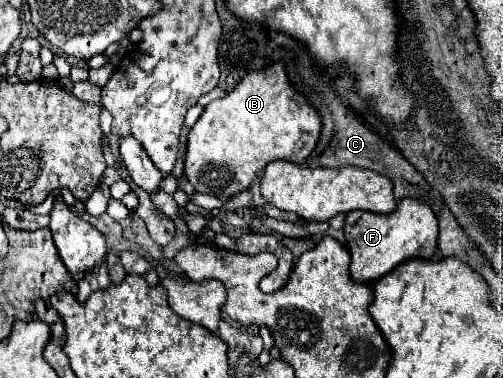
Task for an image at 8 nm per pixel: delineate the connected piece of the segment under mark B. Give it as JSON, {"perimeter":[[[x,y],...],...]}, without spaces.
{"perimeter":[[[276,61],[264,69],[250,71],[226,97],[212,101],[198,123],[192,127],[188,135],[188,151],[186,151],[186,177],[196,187],[198,193],[216,195],[220,199],[230,199],[232,195],[248,189],[252,179],[264,171],[270,161],[288,159],[294,163],[302,163],[314,149],[320,139],[322,119],[312,103],[298,93],[290,77],[286,73],[286,65]]]}

